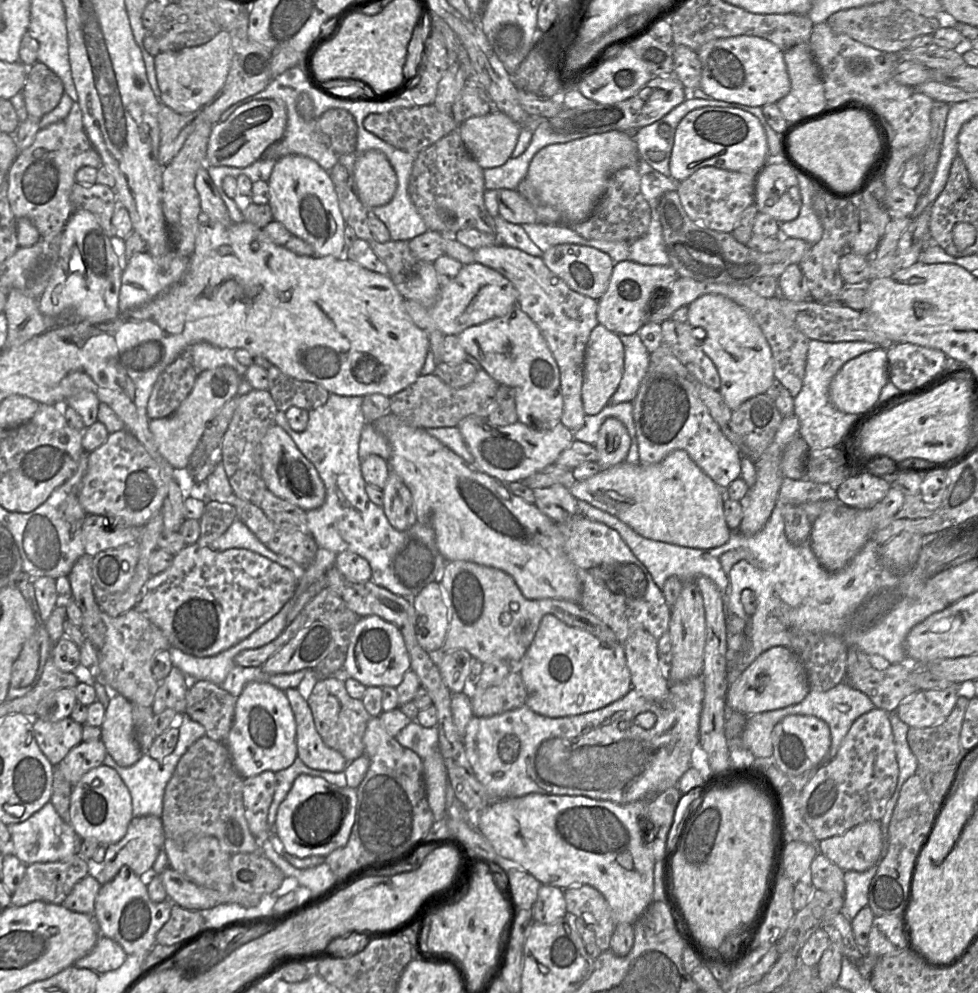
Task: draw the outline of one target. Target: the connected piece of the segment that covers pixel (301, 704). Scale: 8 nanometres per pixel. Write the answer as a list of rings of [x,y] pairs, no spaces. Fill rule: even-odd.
[[[295,688],[287,689],[285,695],[296,721],[297,757],[314,770],[344,772],[349,762],[324,743],[316,730],[307,700]]]

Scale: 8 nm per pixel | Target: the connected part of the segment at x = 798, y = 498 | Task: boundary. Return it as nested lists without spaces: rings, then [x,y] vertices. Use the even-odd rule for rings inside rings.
[[[784,477],[771,516],[757,534],[746,536],[739,532],[733,532],[725,544],[709,549],[683,547],[647,539],[618,518],[587,502],[578,500],[577,507],[580,515],[603,523],[617,531],[637,559],[647,568],[658,588],[662,589],[670,576],[676,576],[685,582],[703,575],[709,577],[716,584],[723,601],[727,644],[727,680],[730,684],[767,649],[775,646],[787,647],[798,635],[808,633],[833,634],[848,646],[857,646],[867,655],[878,657],[884,663],[910,662],[905,650],[905,640],[910,630],[930,615],[942,611],[949,605],[938,589],[926,584],[928,581],[927,561],[934,553],[932,538],[926,540],[914,568],[901,575],[893,574],[883,566],[879,555],[881,545],[874,539],[869,539],[848,565],[835,573],[827,572],[820,565],[811,549],[810,537],[807,542],[792,545],[784,531],[783,508],[787,505],[802,505],[808,502],[833,499],[837,499],[836,486],[816,483],[805,477],[800,480]],[[746,588],[751,589],[756,596],[756,610],[750,616],[745,612],[740,599],[742,590]]]

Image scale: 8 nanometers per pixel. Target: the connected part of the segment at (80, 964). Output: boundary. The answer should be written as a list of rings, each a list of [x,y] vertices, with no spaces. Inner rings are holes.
[[[100,935],[94,948],[84,957],[77,960],[77,968],[89,969],[98,974],[118,969],[127,958],[123,948],[111,938]]]

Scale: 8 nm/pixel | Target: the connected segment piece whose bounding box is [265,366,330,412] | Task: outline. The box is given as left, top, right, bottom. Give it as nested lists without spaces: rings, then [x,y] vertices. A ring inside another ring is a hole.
[[[275,366],[265,369],[269,380],[268,392],[278,411],[285,412],[295,406],[309,412],[326,403],[330,393],[320,385],[287,376]]]

